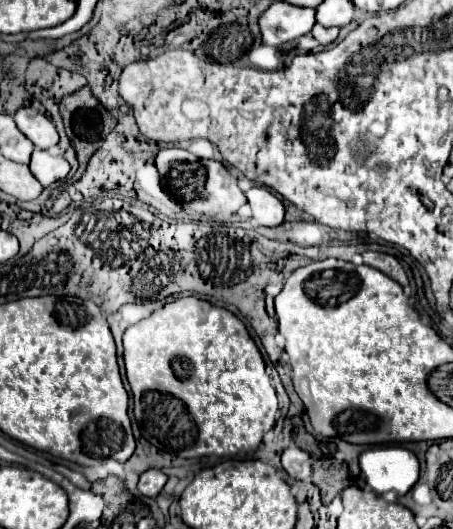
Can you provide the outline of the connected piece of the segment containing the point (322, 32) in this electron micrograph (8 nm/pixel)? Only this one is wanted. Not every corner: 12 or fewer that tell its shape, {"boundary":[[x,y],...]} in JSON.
{"boundary":[[313,26],[311,34],[319,44],[331,44],[339,28],[331,26]]}

